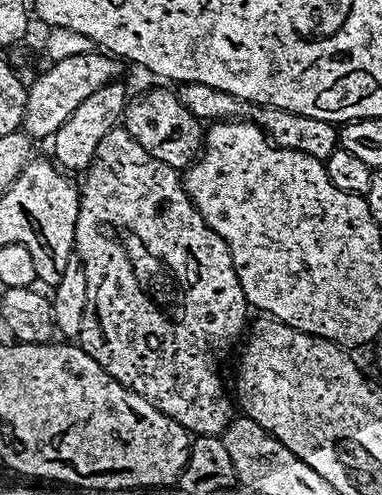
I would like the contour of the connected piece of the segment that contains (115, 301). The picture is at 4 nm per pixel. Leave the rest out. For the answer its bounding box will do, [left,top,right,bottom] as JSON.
[74,126,249,436]

